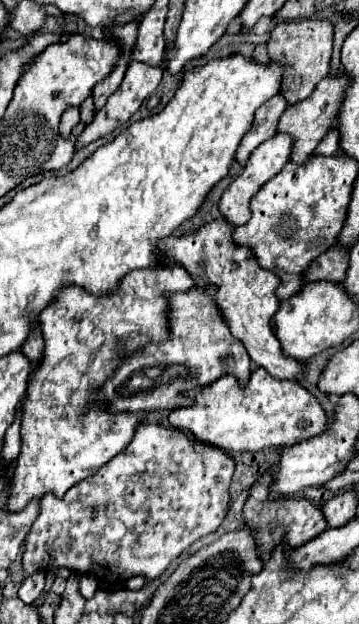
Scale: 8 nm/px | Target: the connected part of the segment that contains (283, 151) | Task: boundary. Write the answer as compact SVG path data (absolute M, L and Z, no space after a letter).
M276 134L274 138L262 142L248 158L244 172L226 188L226 192L222 194L220 200L220 210L224 214L224 218L236 226L242 226L250 220L250 200L252 196L260 190L260 186L264 182L268 182L274 174L280 172L280 168L284 168L284 164L290 162L290 154L292 154L292 146L294 146L294 138L290 134Z

